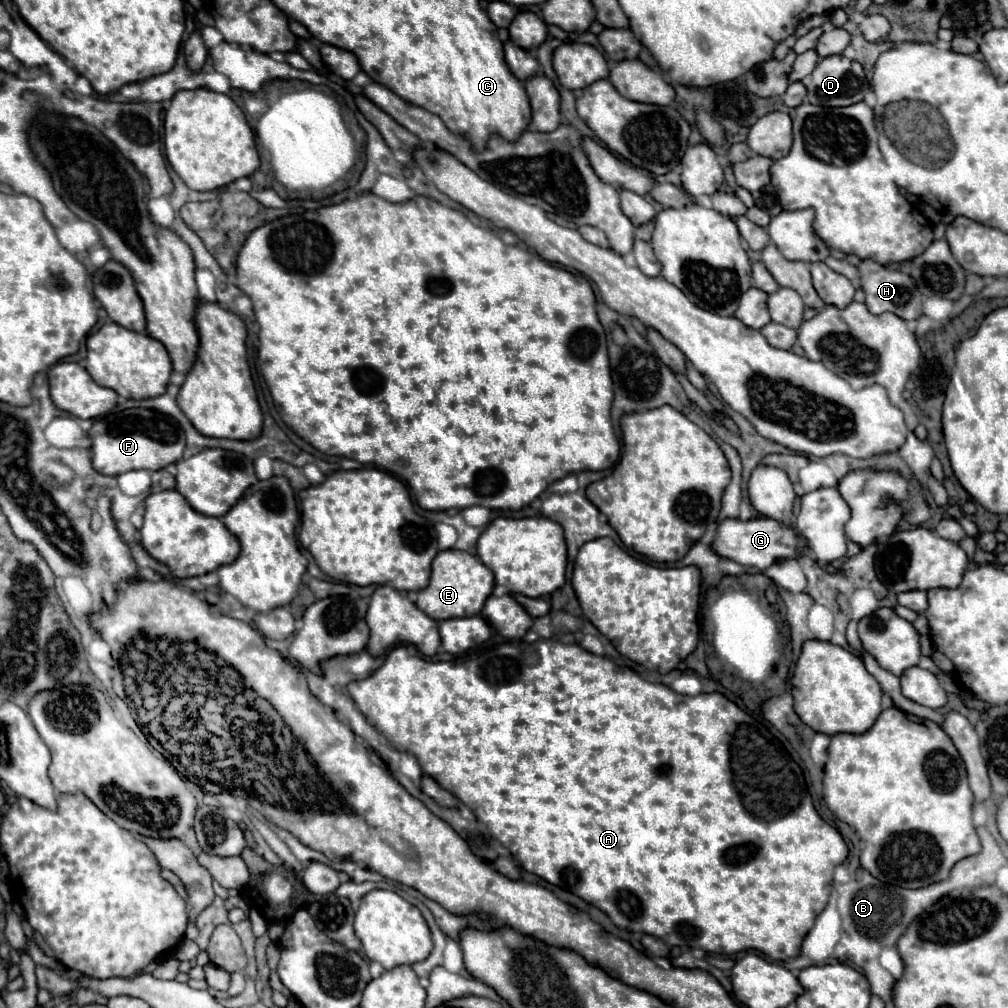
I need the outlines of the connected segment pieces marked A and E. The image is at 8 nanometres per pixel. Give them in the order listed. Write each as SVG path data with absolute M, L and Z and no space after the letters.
M540 640L540 642L534 642L534 644L528 644L528 642L508 642L508 644L502 644L502 646L496 646L496 648L490 648L490 650L480 650L480 652L474 652L470 654L468 658L460 658L458 662L430 662L430 660L424 660L420 656L412 656L406 646L396 646L394 650L390 650L388 658L384 660L384 664L372 672L368 678L364 680L354 680L348 684L348 692L350 696L354 698L356 706L360 708L360 712L366 716L366 720L388 740L388 744L400 752L412 752L418 760L418 764L422 766L422 772L430 778L434 778L444 790L448 790L450 794L454 794L462 804L466 804L474 814L476 818L486 824L486 828L490 830L490 834L504 846L512 852L512 856L518 860L518 864L522 864L524 870L544 878L546 882L554 884L554 886L560 886L576 896L580 896L582 900L586 900L588 904L600 908L604 914L608 914L608 918L618 926L618 928L626 928L626 930L632 930L632 932L644 932L644 934L652 934L656 938L662 938L666 944L670 946L690 946L690 948L702 948L706 952L716 952L716 954L738 954L738 952L744 952L744 950L756 950L760 954L764 954L766 958L770 960L776 960L776 962L782 962L782 960L790 960L790 958L796 958L798 952L800 952L800 944L804 940L804 936L808 934L808 930L814 926L814 920L816 916L824 910L826 902L828 902L828 896L830 896L830 890L832 890L832 874L834 874L834 868L836 864L842 864L848 856L848 846L846 842L842 840L842 836L836 832L836 828L832 828L830 824L824 822L824 830L822 830L822 818L818 816L814 804L812 804L812 798L808 794L808 788L806 788L806 782L804 782L804 774L800 770L800 766L790 758L790 754L786 752L786 748L782 746L782 742L772 736L770 732L760 732L756 722L752 720L752 716L748 716L744 710L740 710L734 702L730 702L728 698L724 698L720 692L712 692L712 694L698 694L698 696L682 696L682 694L676 694L674 690L664 684L652 683L639 675L630 668L622 668L618 666L614 660L606 658L606 656L596 656L592 652L586 652L582 646L578 644L562 644L558 640Z
M444 550L432 562L432 578L430 584L418 592L416 606L434 620L462 618L462 616L478 616L484 608L484 600L494 590L492 572L480 562L478 556L460 552L460 550Z

